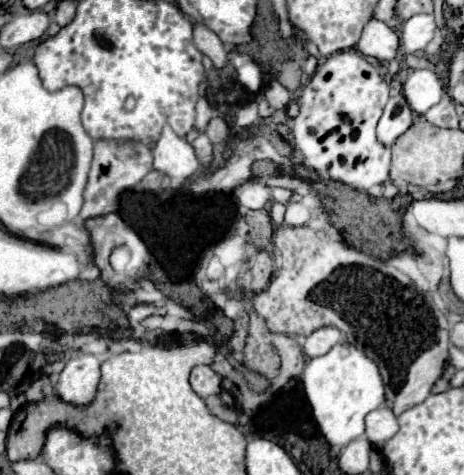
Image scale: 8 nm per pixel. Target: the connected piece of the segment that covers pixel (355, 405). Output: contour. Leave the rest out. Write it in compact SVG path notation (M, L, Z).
M346 340L338 342L328 354L308 360L302 372L302 384L312 416L330 446L344 448L352 440L364 436L366 414L384 406L384 382L376 362Z

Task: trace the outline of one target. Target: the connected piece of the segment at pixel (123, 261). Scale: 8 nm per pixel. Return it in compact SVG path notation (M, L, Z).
M126 246L116 248L116 250L112 252L112 256L110 256L112 268L114 268L116 272L124 272L124 268L126 268L126 264L128 264L128 258L130 258L130 250L128 250Z

